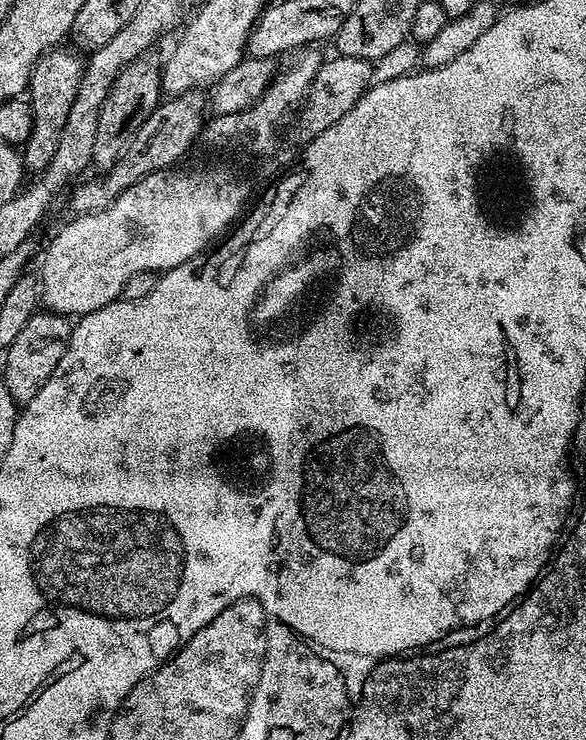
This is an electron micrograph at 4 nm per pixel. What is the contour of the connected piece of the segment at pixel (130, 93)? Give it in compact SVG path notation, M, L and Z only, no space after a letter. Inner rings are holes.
M152 54L134 58L118 74L114 86L106 94L106 102L102 102L102 110L98 114L98 134L94 138L94 154L91 167L100 174L107 174L118 162L118 158L126 150L130 138L146 122L156 105L161 103L160 87L161 61L155 60Z

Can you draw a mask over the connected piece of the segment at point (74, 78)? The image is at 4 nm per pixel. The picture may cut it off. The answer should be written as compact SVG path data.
M57 46L44 53L30 74L26 99L32 106L34 126L30 138L22 146L22 159L25 169L32 174L44 172L53 161L58 151L58 142L62 138L62 129L66 126L66 114L70 114L70 106L74 106L80 79L84 77L86 64L81 53L71 47L64 47Z

